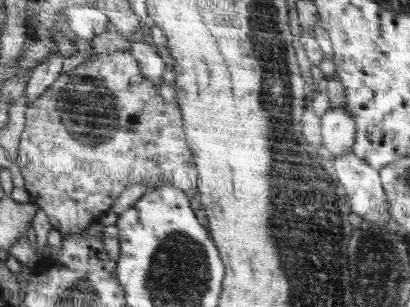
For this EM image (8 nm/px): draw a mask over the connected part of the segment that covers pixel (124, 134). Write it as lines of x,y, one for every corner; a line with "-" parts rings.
116,51
104,55
92,55
86,58
74,70
68,73
62,72
58,79
42,92
42,94
31,102
25,112
25,127
22,131
18,147
17,164
20,167
20,174
24,178
24,188
30,195
30,202
39,205
40,210
47,214
50,224
54,229
64,234
81,234
87,227
99,222
103,213
108,212
114,204
114,200
124,192
128,186
147,182
149,190
170,184
176,188
183,189
191,198
198,192
198,167
194,161
194,154
187,144
186,129
183,126
183,116
180,116
180,108
175,99
168,102
156,94
157,86
140,73
139,62
129,51

